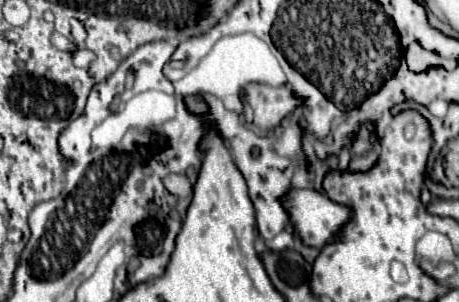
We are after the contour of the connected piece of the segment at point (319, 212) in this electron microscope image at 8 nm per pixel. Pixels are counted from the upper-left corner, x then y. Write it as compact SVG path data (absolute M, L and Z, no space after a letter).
M294 188L284 204L290 212L292 224L302 236L302 242L308 246L322 248L338 240L336 236L350 222L350 208L322 196L316 190L298 190Z

